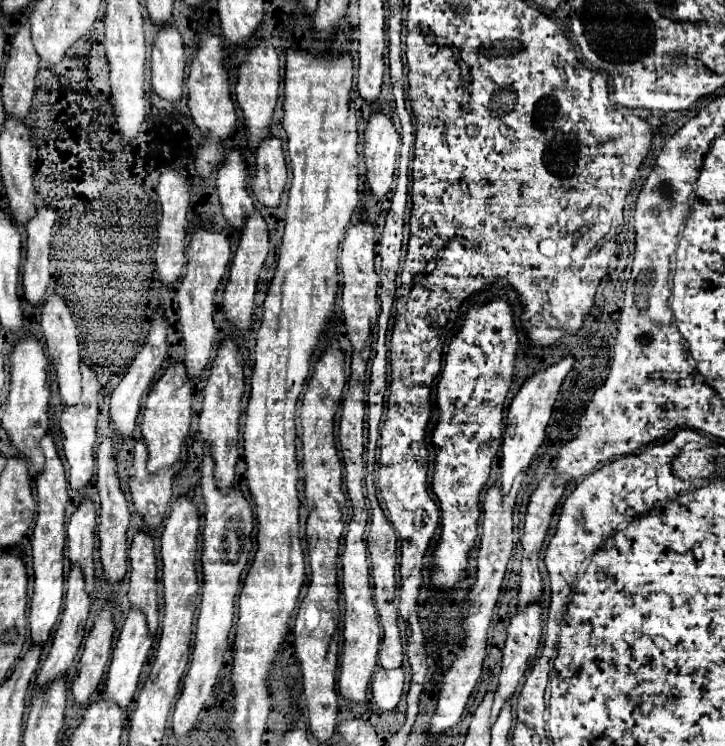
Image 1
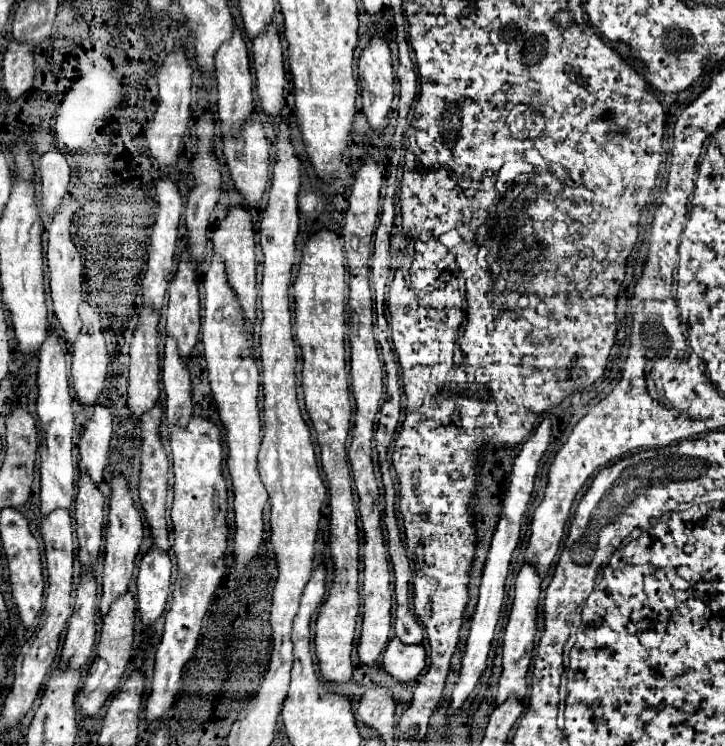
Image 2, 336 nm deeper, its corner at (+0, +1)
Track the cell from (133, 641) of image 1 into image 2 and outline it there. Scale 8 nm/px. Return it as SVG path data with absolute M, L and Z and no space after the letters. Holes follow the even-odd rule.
M149 549L137 575L137 613L143 627L151 627L165 611L171 585L171 559L165 551Z

